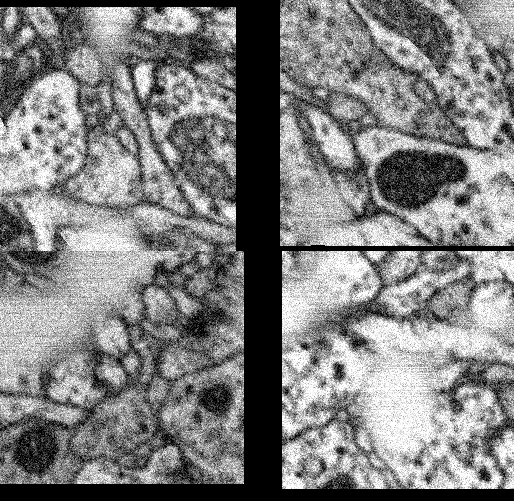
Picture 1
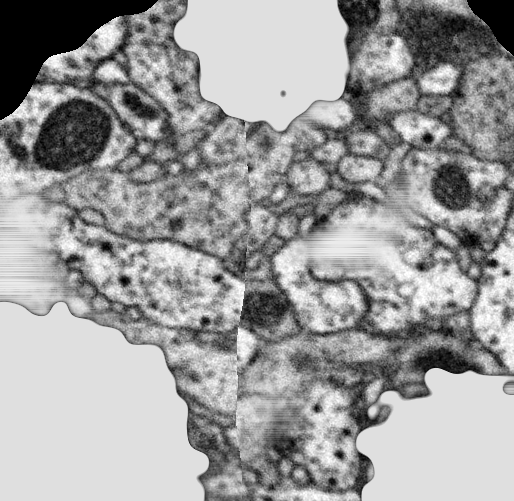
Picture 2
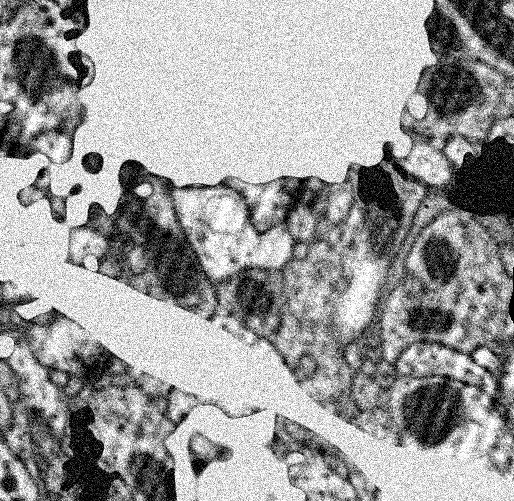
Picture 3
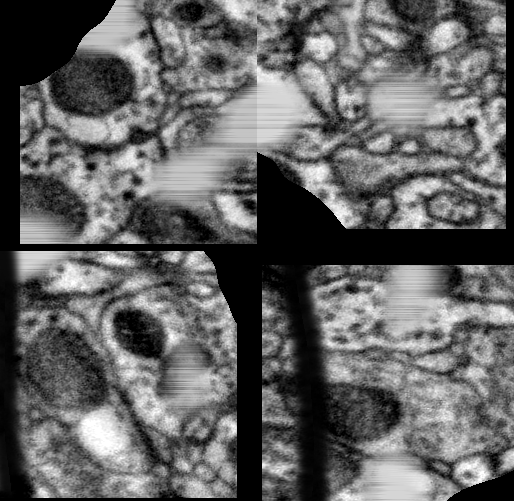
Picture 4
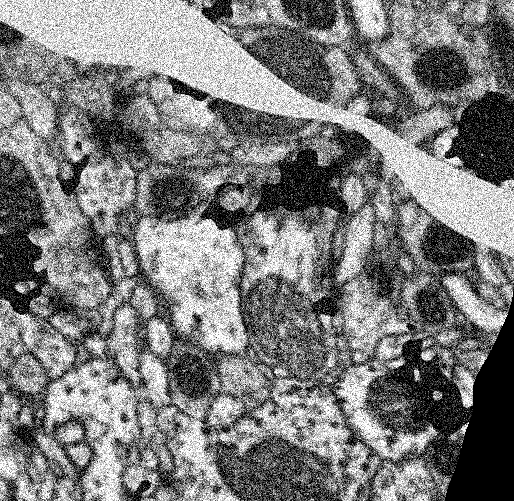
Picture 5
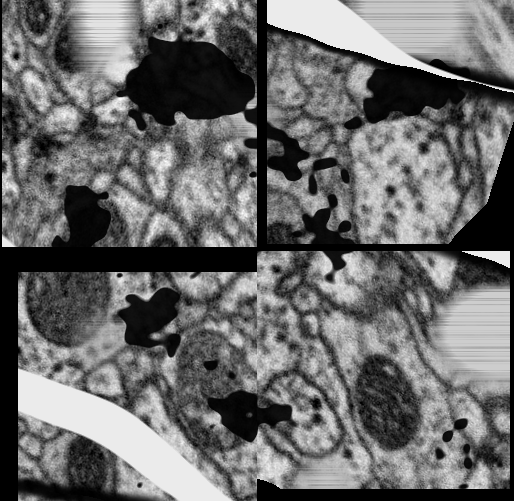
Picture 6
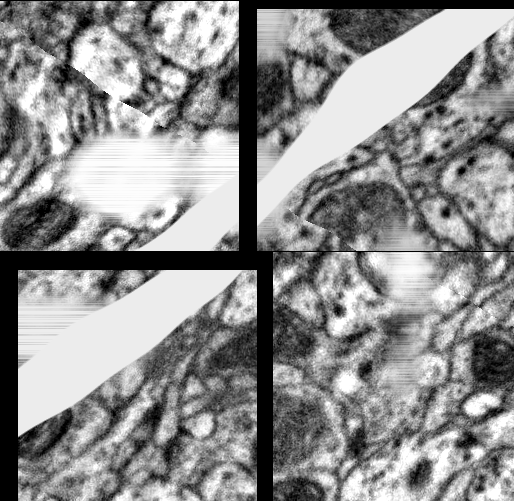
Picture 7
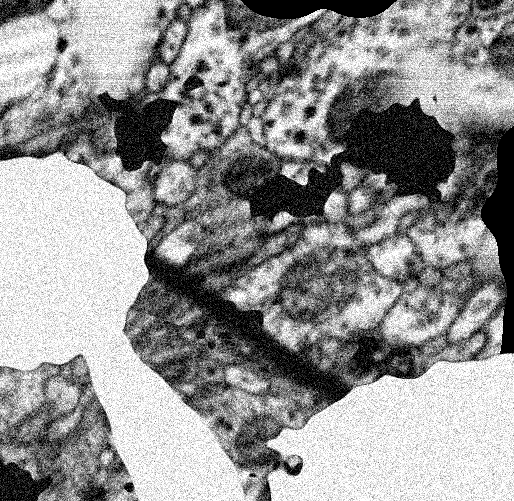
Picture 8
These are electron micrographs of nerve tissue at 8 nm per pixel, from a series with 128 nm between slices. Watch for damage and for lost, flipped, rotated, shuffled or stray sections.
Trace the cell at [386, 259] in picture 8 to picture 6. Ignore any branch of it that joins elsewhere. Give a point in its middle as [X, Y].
[256, 279]

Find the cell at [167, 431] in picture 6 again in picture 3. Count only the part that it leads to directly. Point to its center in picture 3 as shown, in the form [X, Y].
[214, 215]

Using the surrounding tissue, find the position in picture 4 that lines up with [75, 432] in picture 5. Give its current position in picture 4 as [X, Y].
[371, 110]

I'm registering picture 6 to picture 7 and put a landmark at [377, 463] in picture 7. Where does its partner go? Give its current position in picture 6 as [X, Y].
[155, 170]

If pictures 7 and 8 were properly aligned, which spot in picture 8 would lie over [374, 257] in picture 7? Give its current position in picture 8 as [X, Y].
[287, 297]

